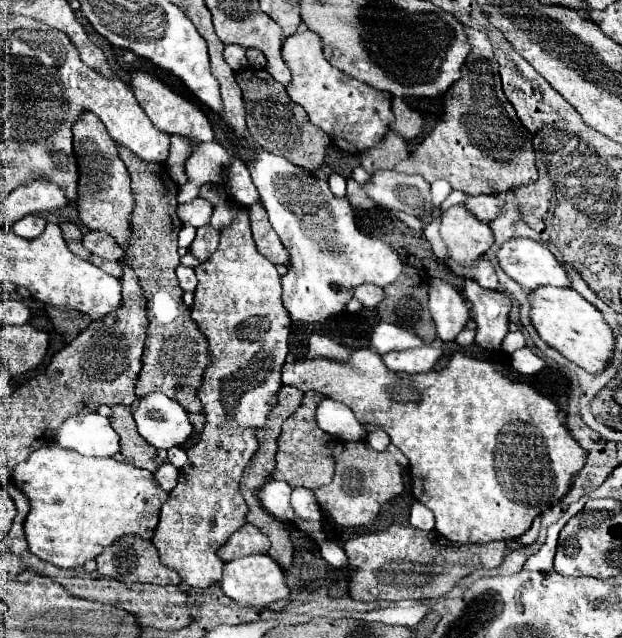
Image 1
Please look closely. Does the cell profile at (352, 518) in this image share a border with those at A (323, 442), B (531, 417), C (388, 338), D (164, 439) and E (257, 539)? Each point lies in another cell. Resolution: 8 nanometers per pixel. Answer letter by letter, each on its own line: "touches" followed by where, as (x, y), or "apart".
A: touches (333, 468)
B: touches (403, 453)
C: apart
D: apart
E: apart

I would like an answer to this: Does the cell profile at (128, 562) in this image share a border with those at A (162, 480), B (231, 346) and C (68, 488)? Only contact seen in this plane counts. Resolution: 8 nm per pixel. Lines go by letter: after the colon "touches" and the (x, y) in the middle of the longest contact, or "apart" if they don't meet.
A: apart
B: touches (165, 564)
C: touches (123, 536)

